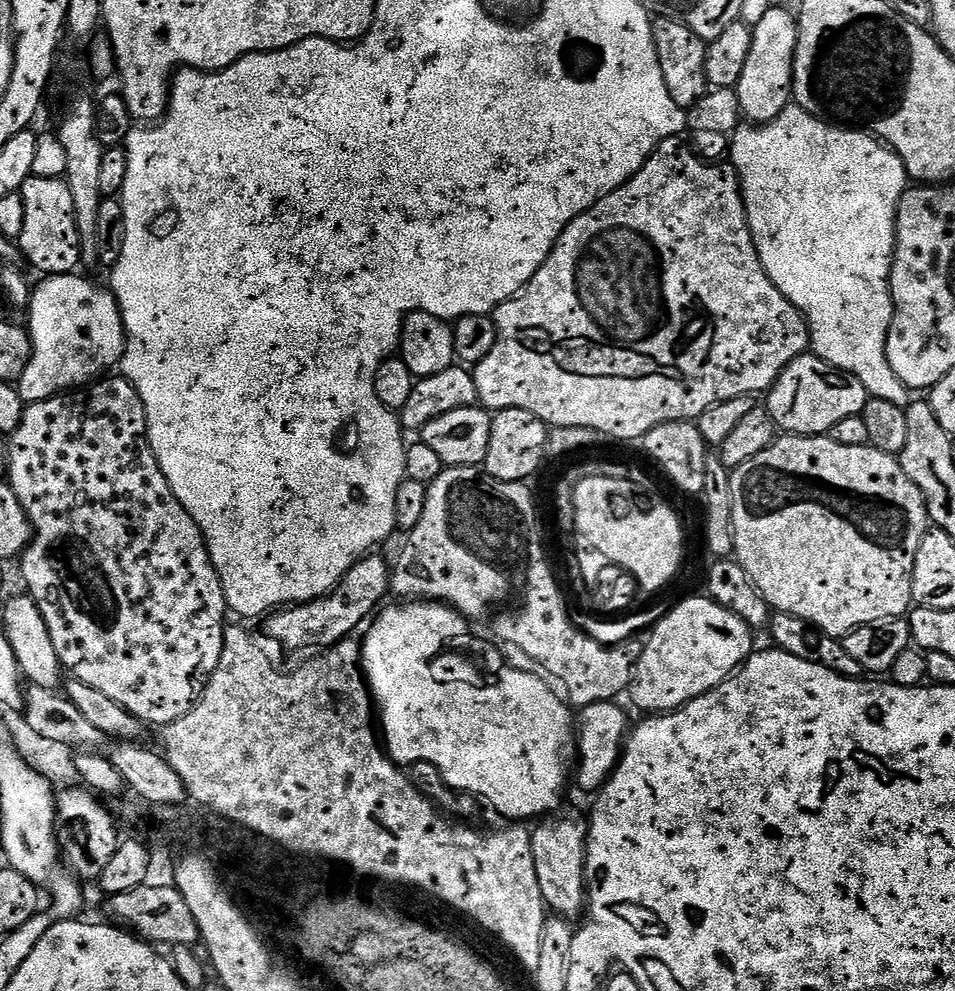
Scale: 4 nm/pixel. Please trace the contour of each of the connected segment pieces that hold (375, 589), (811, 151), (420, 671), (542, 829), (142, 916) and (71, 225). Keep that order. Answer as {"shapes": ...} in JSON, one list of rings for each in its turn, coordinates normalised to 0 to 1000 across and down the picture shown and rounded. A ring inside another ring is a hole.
{"shapes":[[[[398,559],[378,561],[376,567],[360,580],[360,586],[342,601],[284,619],[279,626],[282,640],[302,654],[331,654],[327,656],[342,656],[354,647],[365,645],[372,639],[369,637],[381,625],[384,627],[403,608],[401,605],[408,601],[410,574],[407,566],[394,560]]],[[[826,107],[806,124],[787,127],[784,130],[783,153],[787,156],[787,186],[780,185],[777,190],[779,211],[785,228],[785,236],[790,240],[790,248],[794,252],[794,260],[798,264],[806,285],[810,285],[810,289],[815,289],[815,293],[819,293],[821,300],[842,318],[842,323],[846,326],[848,351],[853,358],[880,375],[898,381],[898,385],[903,385],[903,390],[908,394],[912,403],[936,406],[936,410],[950,413],[951,409],[956,407],[956,397],[945,385],[945,381],[940,381],[940,377],[936,377],[936,373],[932,373],[932,365],[928,357],[930,334],[934,328],[936,314],[933,281],[934,261],[938,255],[938,213],[953,186],[953,179],[947,170],[945,159],[918,138],[899,131],[889,131],[883,127],[876,127],[866,121],[858,121],[837,107]]],[[[415,607],[412,614],[405,614],[403,613],[388,627],[390,635],[386,636],[385,643],[380,643],[379,646],[377,665],[379,681],[393,713],[396,715],[396,735],[400,740],[400,751],[406,762],[410,764],[410,768],[420,773],[428,773],[443,767],[452,770],[462,779],[462,785],[470,794],[480,800],[489,800],[502,805],[504,808],[507,806],[521,822],[529,823],[532,826],[529,828],[532,829],[553,829],[549,827],[557,826],[560,828],[562,825],[570,825],[581,820],[585,816],[582,814],[585,813],[586,806],[591,803],[591,794],[594,793],[595,787],[597,791],[597,776],[600,774],[601,764],[605,759],[605,735],[601,730],[601,718],[588,705],[587,699],[569,681],[560,682],[557,678],[535,674],[526,663],[519,662],[518,652],[520,651],[514,645],[511,647],[497,642],[494,639],[495,631],[491,626],[464,607]]],[[[578,821],[566,826],[556,837],[559,878],[563,878],[563,894],[568,894],[568,906],[583,925],[596,930],[602,924],[610,925],[616,911],[616,890],[612,882],[616,857],[616,827],[607,823]]],[[[153,891],[140,898],[133,899],[132,902],[124,902],[110,907],[110,920],[124,927],[125,931],[134,933],[140,937],[150,948],[161,953],[165,951],[173,955],[195,954],[202,956],[210,950],[209,939],[203,928],[203,922],[199,919],[199,914],[195,913],[195,908],[183,893],[161,894],[160,891]]],[[[34,178],[20,192],[23,204],[27,208],[27,225],[23,227],[23,236],[19,243],[19,249],[24,261],[30,262],[40,273],[50,279],[69,279],[81,273],[80,269],[86,266],[86,247],[82,228],[77,220],[77,200],[73,200],[73,192],[66,181],[40,180]]]]}

